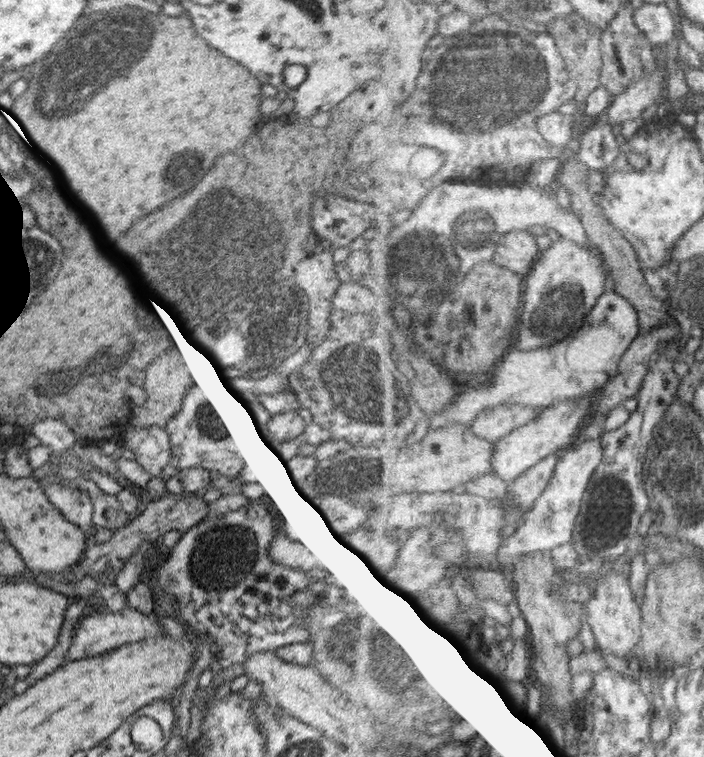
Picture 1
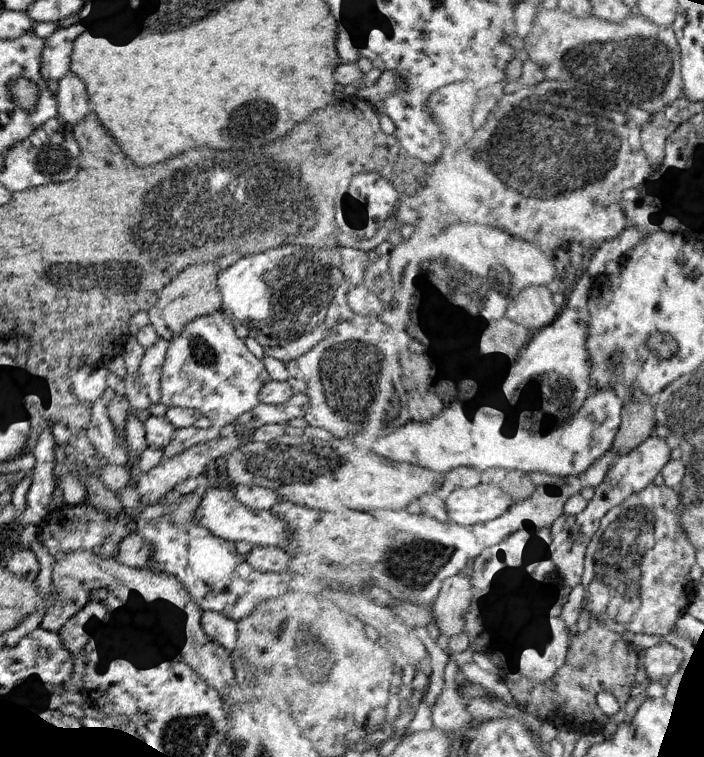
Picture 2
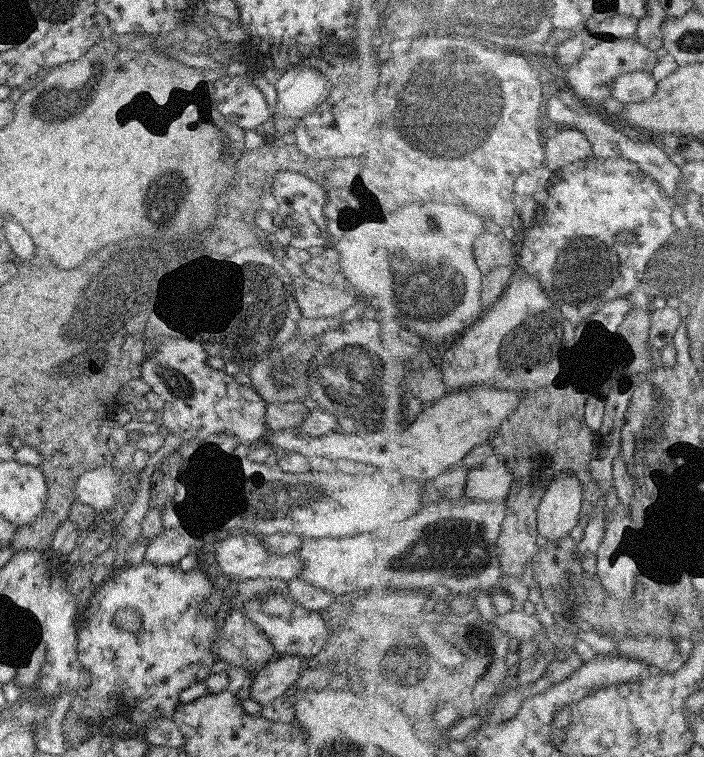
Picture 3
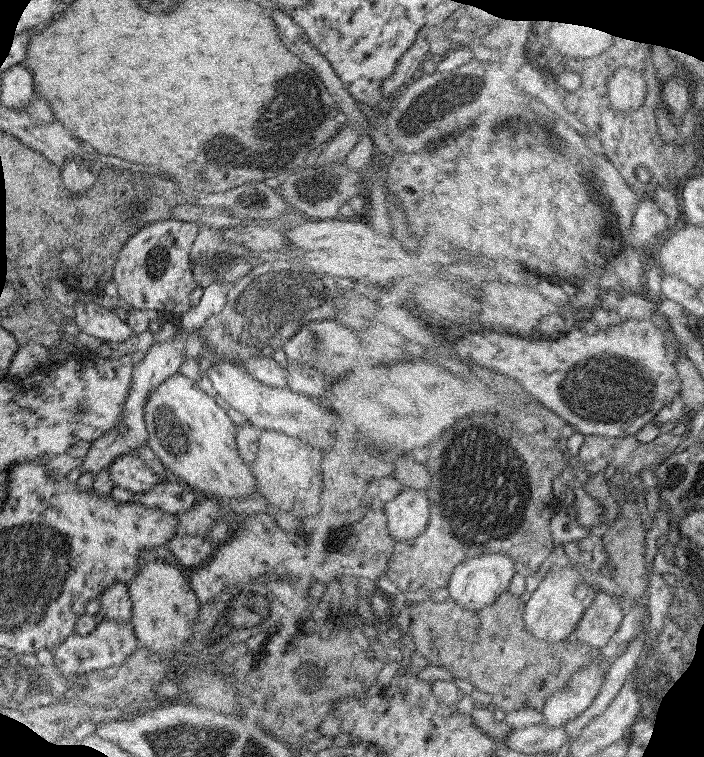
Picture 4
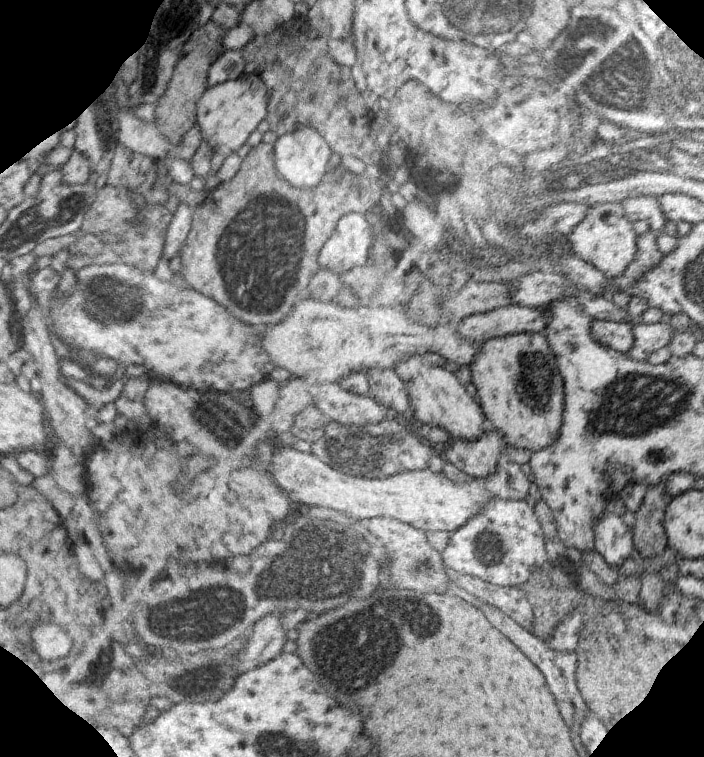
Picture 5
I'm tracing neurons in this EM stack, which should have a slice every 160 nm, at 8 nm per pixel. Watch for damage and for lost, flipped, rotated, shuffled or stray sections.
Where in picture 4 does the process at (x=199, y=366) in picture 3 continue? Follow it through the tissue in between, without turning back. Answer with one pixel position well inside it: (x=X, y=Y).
(x=154, y=267)

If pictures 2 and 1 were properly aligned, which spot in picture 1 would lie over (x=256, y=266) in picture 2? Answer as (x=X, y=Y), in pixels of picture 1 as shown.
(x=212, y=313)

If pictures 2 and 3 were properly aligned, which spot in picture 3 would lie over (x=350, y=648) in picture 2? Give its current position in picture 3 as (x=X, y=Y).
(x=439, y=642)

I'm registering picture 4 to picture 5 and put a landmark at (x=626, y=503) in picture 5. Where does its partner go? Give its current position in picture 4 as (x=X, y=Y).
(x=56, y=336)

